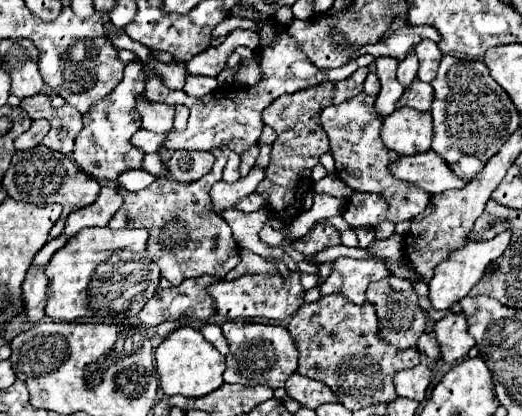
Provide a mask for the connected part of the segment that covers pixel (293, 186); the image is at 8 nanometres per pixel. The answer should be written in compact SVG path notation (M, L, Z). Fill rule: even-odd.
M359 68L349 80L325 82L325 84L319 84L317 88L309 88L305 92L279 96L263 110L263 122L277 132L277 140L271 146L271 162L267 166L267 176L257 186L255 192L265 200L265 206L269 208L269 212L277 214L283 222L291 222L293 216L301 212L303 198L313 188L311 168L319 162L321 154L325 154L329 150L329 140L327 140L323 128L315 122L315 114L319 110L323 110L325 106L341 104L341 102L361 94L367 74L369 74L367 68Z

